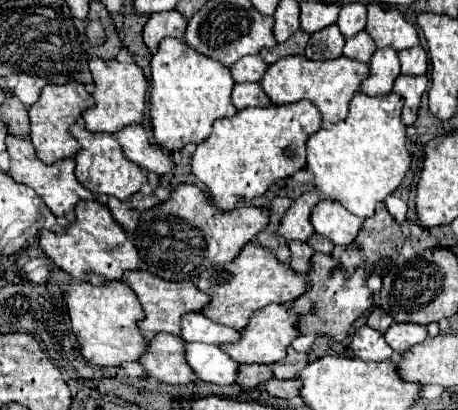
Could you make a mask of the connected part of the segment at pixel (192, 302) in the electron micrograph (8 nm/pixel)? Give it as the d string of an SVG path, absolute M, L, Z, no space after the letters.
M131 271L125 275L125 283L137 293L143 311L145 311L145 319L139 321L139 329L141 333L151 339L157 333L171 333L171 335L181 335L181 317L185 313L193 313L193 311L203 311L205 305L209 305L211 297L207 297L203 291L199 291L191 281L183 281L183 283L173 283L173 281L163 281L147 271Z

